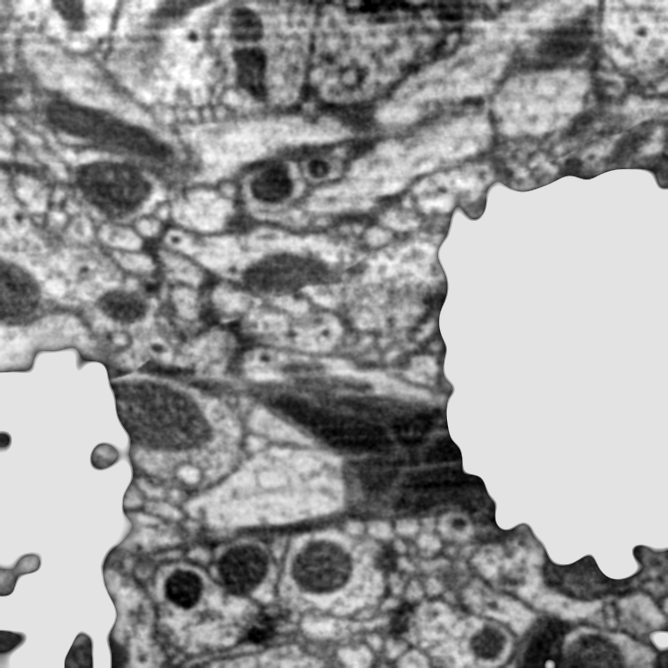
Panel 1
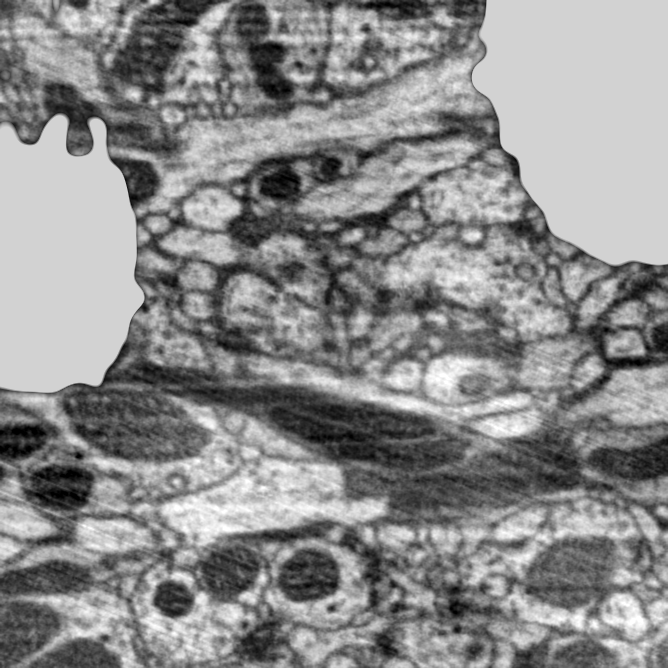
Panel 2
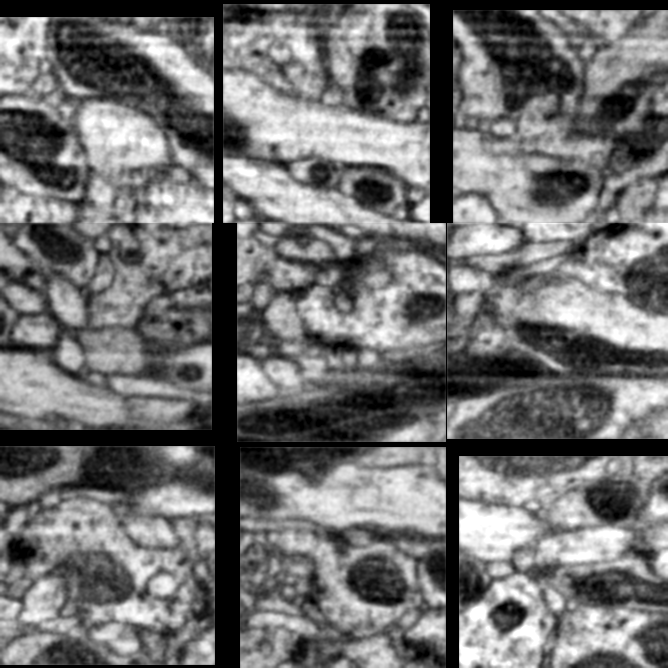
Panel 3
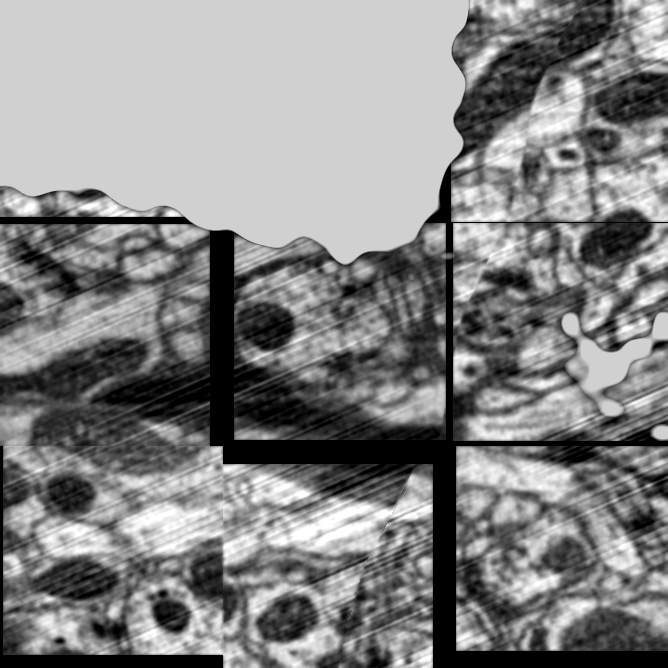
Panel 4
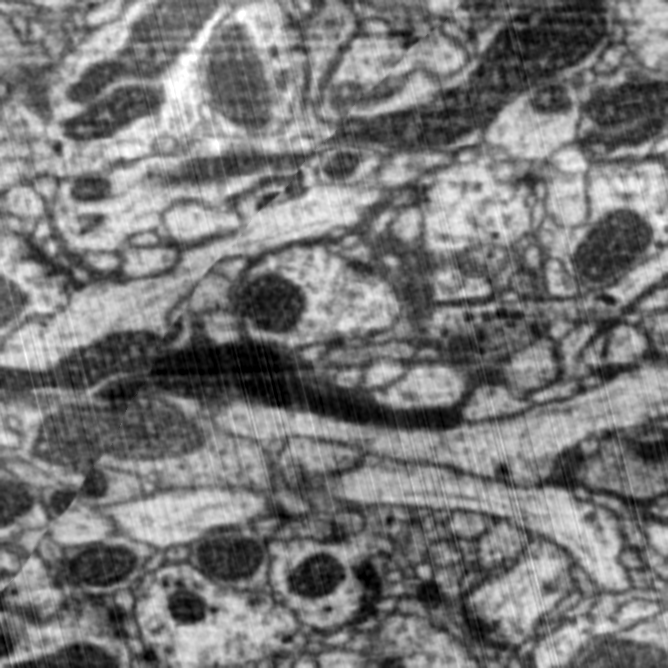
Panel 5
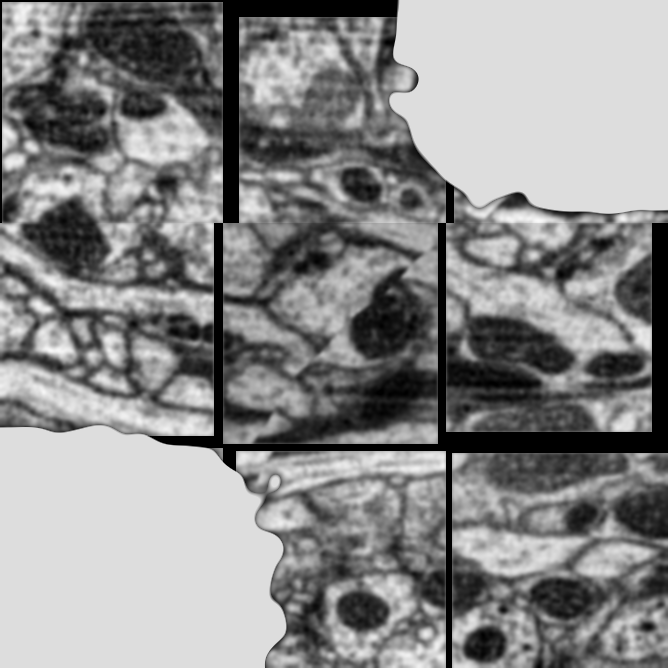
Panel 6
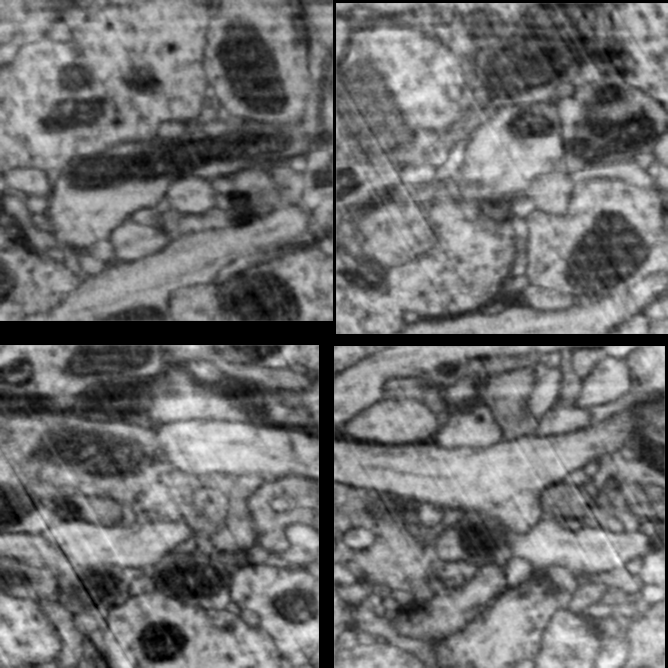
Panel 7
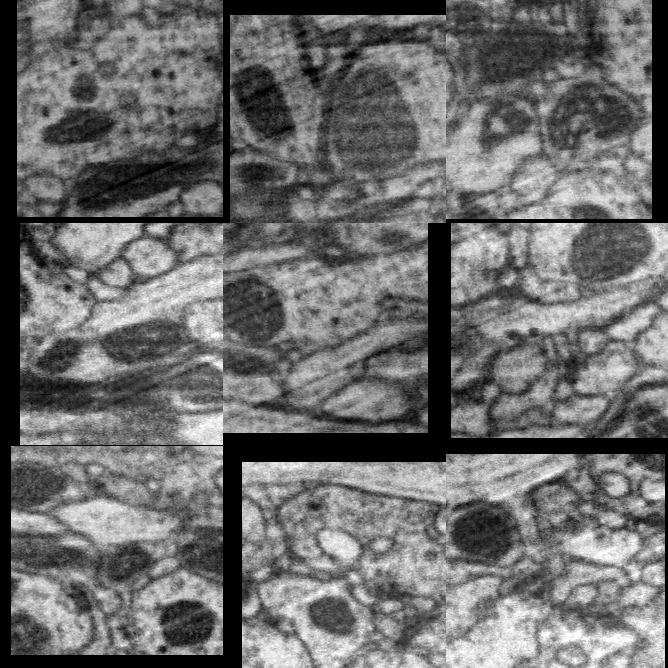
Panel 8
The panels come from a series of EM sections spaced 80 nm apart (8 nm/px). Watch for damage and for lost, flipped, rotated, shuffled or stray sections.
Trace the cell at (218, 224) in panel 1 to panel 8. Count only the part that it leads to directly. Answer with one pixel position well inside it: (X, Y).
(204, 199)

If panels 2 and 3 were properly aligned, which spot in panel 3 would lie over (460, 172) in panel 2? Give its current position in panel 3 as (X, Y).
(197, 188)

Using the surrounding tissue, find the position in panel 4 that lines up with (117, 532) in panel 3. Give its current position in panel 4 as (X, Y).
(558, 500)

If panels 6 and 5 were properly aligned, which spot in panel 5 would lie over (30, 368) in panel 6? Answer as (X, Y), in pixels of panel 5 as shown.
(647, 379)

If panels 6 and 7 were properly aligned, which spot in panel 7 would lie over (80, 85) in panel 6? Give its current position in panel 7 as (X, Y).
(600, 98)

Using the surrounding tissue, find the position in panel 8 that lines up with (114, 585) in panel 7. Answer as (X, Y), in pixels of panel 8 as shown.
(140, 561)

